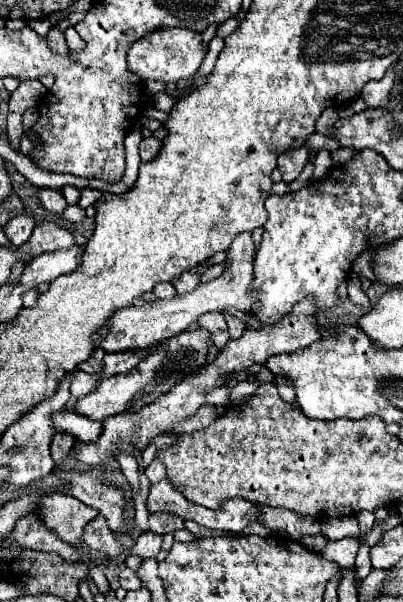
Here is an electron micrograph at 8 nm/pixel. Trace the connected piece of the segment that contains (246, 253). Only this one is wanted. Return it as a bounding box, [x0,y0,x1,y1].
[100,232,260,353]

